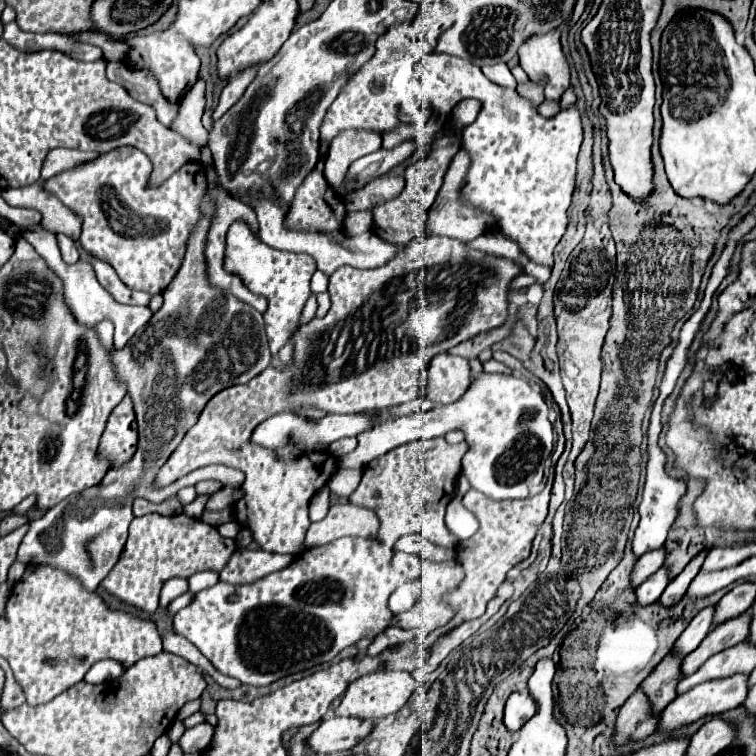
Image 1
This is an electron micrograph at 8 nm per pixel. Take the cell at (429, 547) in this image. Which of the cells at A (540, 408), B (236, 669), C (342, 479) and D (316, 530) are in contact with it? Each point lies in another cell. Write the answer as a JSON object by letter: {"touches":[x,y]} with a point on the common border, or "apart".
{"A":{"touches":[400,446]},"B":{"touches":[389,559]},"C":{"touches":[357,485]},"D":{"touches":[371,510]}}

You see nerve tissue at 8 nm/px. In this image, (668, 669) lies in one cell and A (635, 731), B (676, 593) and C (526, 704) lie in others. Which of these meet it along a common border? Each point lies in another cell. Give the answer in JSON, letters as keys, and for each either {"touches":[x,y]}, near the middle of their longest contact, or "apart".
{"A":{"touches":[648,701]},"B":"apart","C":"apart"}

